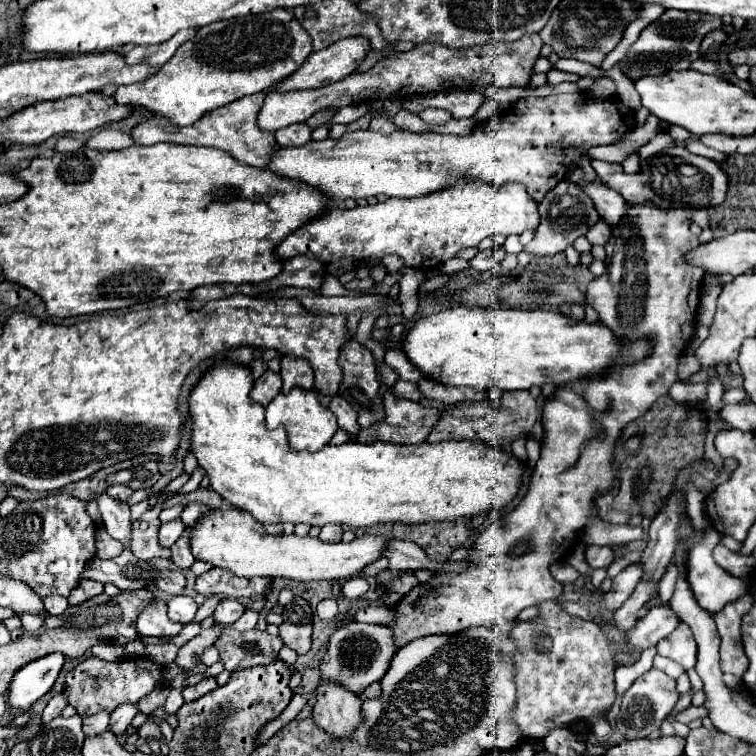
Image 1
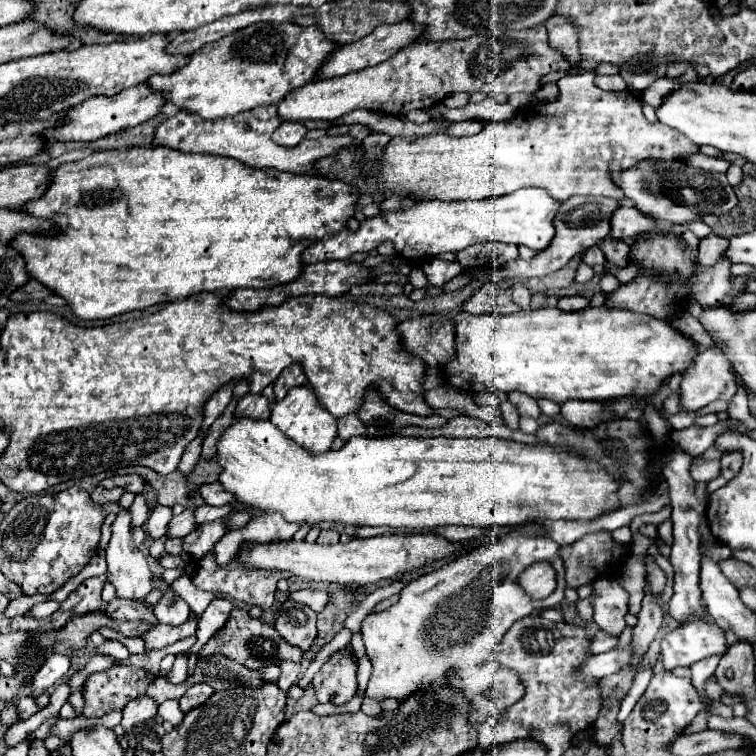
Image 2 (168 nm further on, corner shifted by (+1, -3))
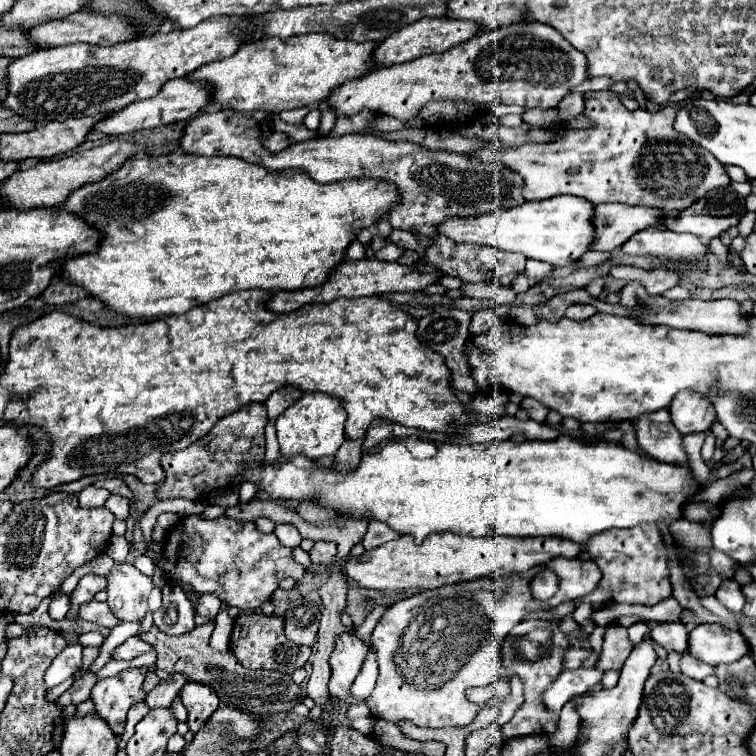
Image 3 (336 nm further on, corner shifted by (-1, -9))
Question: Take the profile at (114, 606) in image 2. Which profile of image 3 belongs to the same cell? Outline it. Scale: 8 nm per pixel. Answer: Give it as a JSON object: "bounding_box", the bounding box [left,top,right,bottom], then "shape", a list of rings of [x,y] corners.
{"bounding_box":[80,600,120,628],"shape":[[[92,600],[90,604],[84,604],[84,608],[80,608],[80,616],[88,622],[94,622],[94,624],[106,626],[106,628],[114,628],[120,624],[120,618],[116,618],[114,612],[110,612],[106,602]]]}

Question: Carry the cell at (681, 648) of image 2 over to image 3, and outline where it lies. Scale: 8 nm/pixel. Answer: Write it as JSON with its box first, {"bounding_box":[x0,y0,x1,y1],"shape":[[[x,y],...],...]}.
{"bounding_box":[688,624,748,666],"shape":[[[700,624],[688,636],[688,654],[710,666],[730,664],[748,654],[748,644],[736,630]]]}

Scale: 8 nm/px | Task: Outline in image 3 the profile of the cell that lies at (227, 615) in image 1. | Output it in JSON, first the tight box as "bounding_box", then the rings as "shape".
{"bounding_box":[196,594,220,618],"shape":[[[210,594],[200,596],[200,602],[198,602],[198,606],[196,606],[196,612],[198,612],[198,614],[202,614],[202,616],[206,616],[206,618],[214,618],[218,610],[220,610],[220,600],[218,600],[218,596],[210,596]]]}

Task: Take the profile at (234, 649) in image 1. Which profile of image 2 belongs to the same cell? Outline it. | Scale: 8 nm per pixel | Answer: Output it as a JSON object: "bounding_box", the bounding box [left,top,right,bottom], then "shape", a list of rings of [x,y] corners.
{"bounding_box":[198,608,302,668],"shape":[[[234,608],[226,626],[210,638],[210,642],[203,646],[198,653],[198,660],[206,658],[212,654],[224,654],[248,668],[266,668],[270,664],[280,664],[284,660],[292,660],[292,662],[300,662],[302,660],[302,650],[298,650],[296,646],[288,646],[288,642],[278,634],[278,630],[260,620],[260,618],[252,618],[248,614],[246,608]]]}

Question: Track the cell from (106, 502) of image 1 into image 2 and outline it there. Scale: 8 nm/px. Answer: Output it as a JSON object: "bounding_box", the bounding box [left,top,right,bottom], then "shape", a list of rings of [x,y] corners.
{"bounding_box":[106,510,152,600],"shape":[[[120,510],[116,516],[116,522],[112,524],[112,540],[106,548],[106,564],[108,564],[108,582],[114,586],[118,598],[126,600],[142,600],[152,590],[152,572],[148,568],[146,556],[140,552],[140,548],[132,540],[132,526],[130,526],[130,514],[128,510]]]}

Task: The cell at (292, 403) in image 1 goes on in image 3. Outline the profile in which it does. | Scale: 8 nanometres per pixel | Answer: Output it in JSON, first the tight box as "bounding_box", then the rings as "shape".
{"bounding_box":[276,392,346,458],"shape":[[[304,392],[298,402],[294,402],[276,418],[276,432],[282,456],[294,456],[294,454],[304,454],[310,458],[334,456],[342,440],[346,438],[344,422],[346,422],[344,406],[334,396],[320,392]]]}

